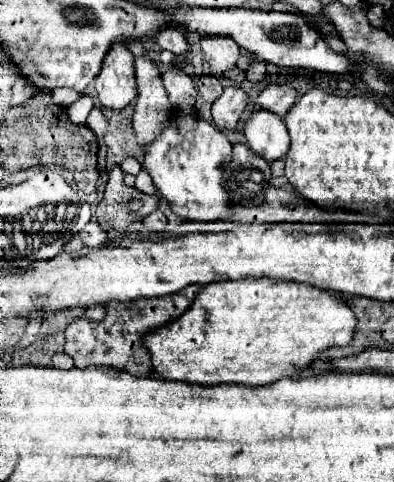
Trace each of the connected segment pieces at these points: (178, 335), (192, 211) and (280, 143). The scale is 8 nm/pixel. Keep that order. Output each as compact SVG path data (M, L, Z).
M241 278L219 280L207 284L197 294L191 308L167 328L147 338L155 372L165 380L181 380L189 384L243 384L267 386L281 378L299 378L311 362L333 346L349 346L357 330L357 318L343 296L329 290L275 278Z
M187 114L185 122L177 122L175 118L169 118L163 130L155 136L151 144L145 148L143 158L143 170L151 174L153 184L161 192L161 196L171 204L171 210L185 218L185 220L217 220L227 218L227 192L221 186L221 164L229 162L233 144L227 140L227 136L215 128L211 122L203 120L199 114Z
M255 110L251 116L245 120L243 128L247 146L263 156L267 162L279 160L287 154L289 148L289 132L285 128L283 118L275 116L269 110Z

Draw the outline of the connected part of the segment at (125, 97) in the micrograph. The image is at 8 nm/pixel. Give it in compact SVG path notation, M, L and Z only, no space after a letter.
M123 42L109 48L103 58L101 72L95 78L95 88L101 106L121 110L135 98L135 68L133 54Z

